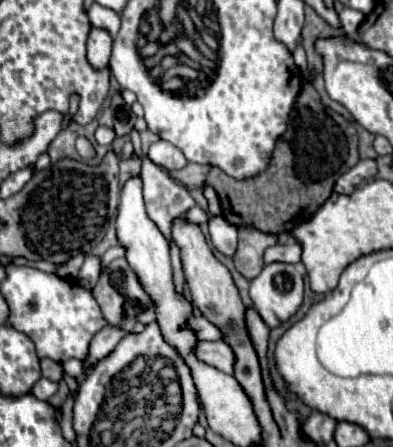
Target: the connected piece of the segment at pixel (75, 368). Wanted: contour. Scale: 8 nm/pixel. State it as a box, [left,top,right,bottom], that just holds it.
[62,359,83,379]

